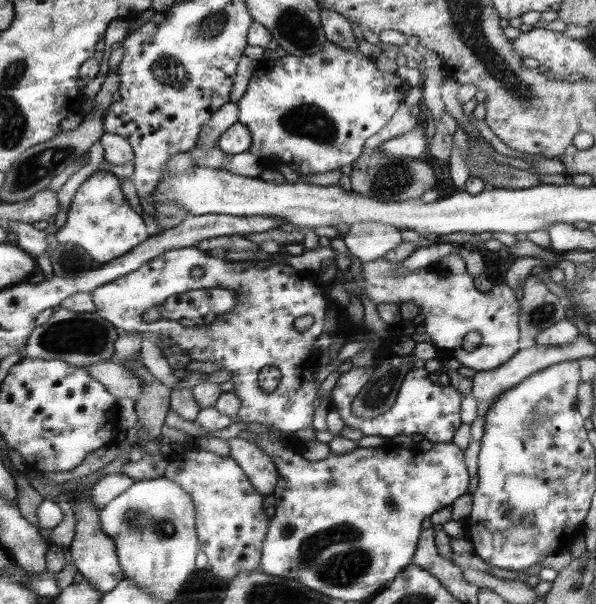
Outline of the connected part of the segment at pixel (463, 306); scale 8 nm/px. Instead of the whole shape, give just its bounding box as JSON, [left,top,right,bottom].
[362,257,520,372]

